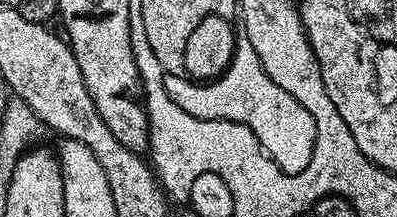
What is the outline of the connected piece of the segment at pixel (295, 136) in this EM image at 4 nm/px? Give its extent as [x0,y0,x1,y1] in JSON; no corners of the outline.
[164,36,316,174]

